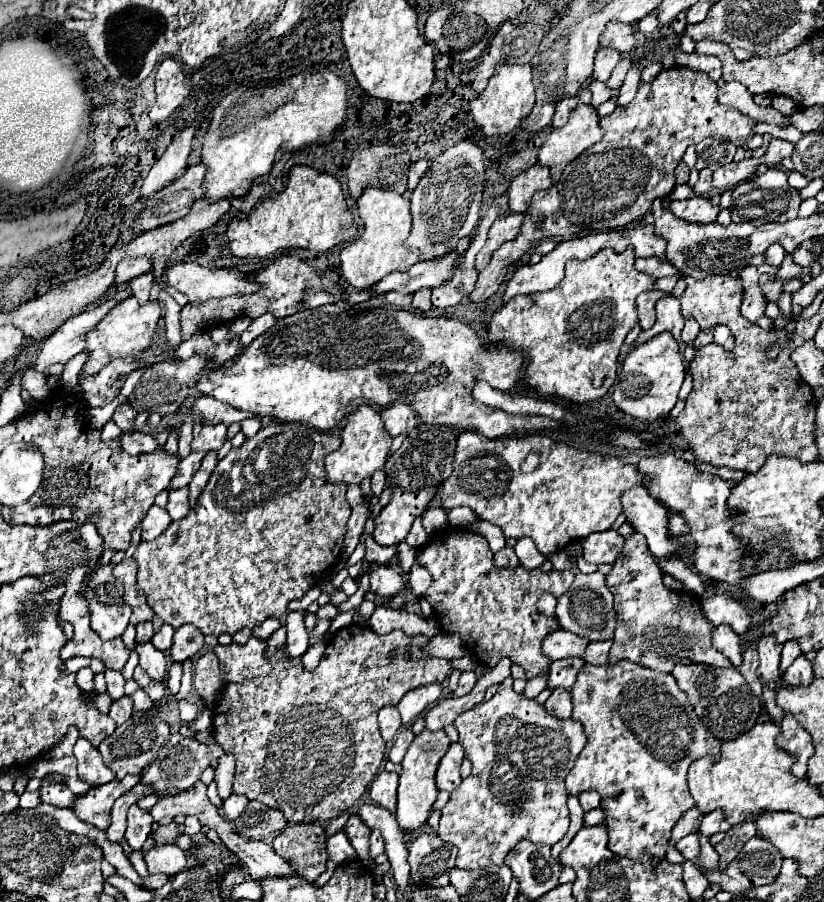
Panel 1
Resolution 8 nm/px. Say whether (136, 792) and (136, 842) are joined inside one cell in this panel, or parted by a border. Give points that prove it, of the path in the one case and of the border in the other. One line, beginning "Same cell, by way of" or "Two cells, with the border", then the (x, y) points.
Two cells, with the border (125, 838), (125, 832), (127, 829), (128, 809), (132, 805), (137, 804)

